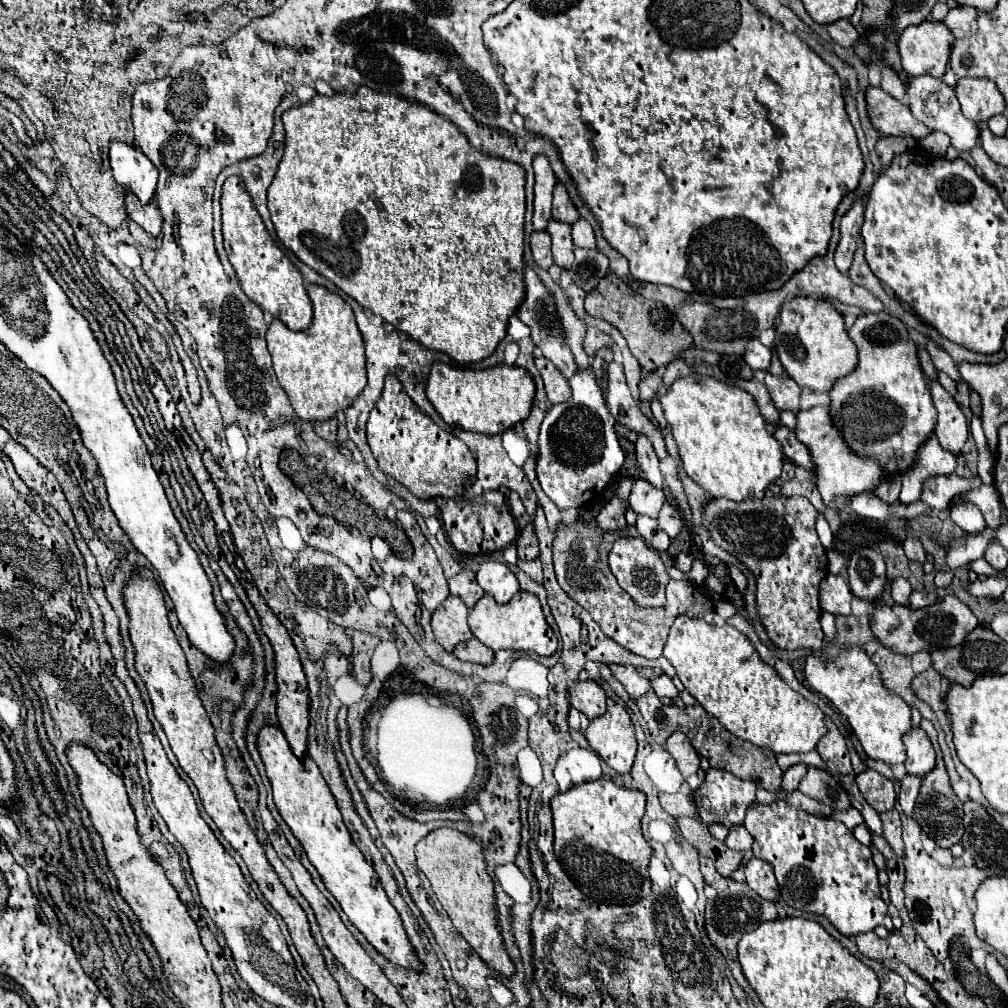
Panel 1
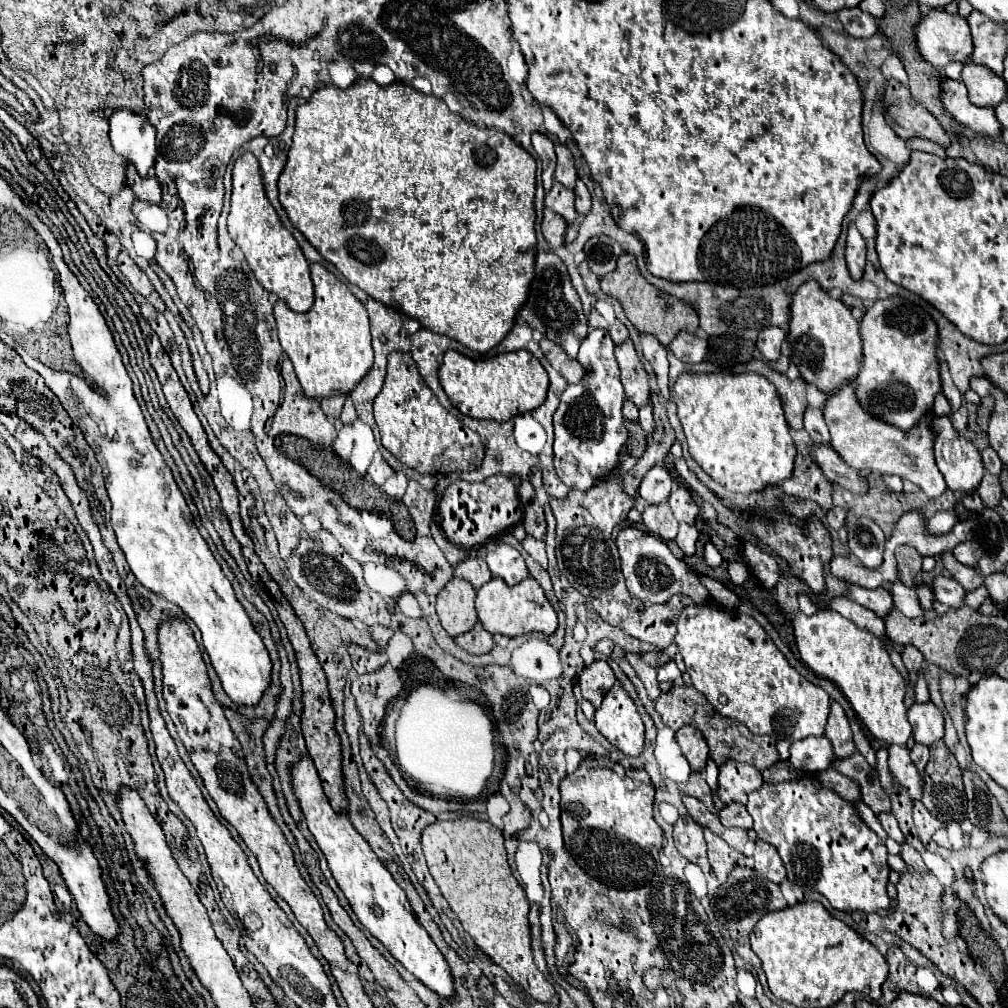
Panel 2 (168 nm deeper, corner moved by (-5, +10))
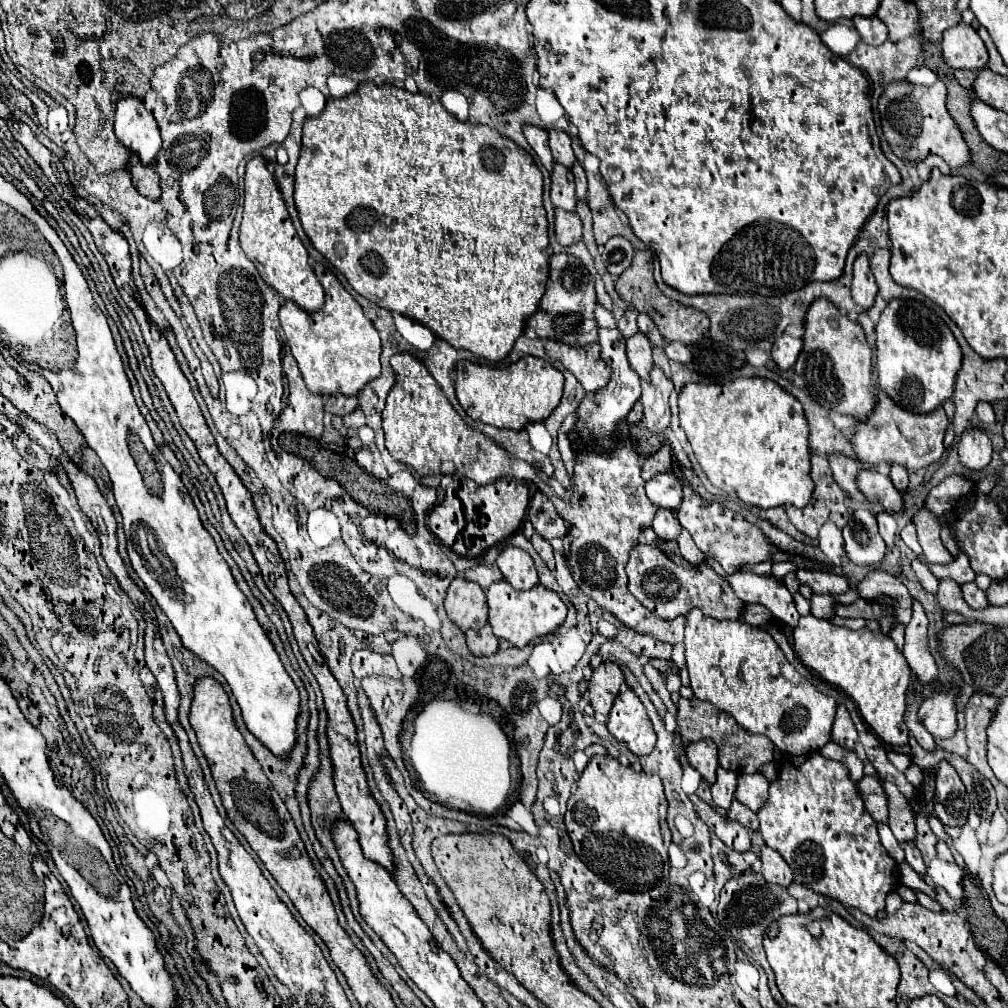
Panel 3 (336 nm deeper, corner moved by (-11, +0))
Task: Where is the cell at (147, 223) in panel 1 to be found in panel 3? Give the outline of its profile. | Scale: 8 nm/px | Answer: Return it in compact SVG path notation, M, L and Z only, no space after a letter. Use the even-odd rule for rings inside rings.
M130 153L130 161L128 161L128 171L132 175L132 183L134 187L148 199L158 201L160 197L160 177L156 175L156 167L144 167L144 163L140 163L140 157L136 153Z

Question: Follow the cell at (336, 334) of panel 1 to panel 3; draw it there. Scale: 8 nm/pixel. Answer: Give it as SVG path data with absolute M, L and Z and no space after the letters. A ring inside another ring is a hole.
M318 263L316 275L326 293L322 309L308 313L294 301L286 301L280 307L280 323L286 331L288 345L306 381L306 387L312 393L356 395L366 383L380 375L380 335L372 321L366 319L362 307L328 267Z

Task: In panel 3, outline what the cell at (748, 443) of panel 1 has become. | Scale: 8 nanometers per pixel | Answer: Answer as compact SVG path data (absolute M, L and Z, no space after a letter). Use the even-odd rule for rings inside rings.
M738 377L722 384L688 383L678 395L678 409L682 429L686 431L692 451L712 485L728 495L736 493L744 503L762 509L778 505L808 505L814 491L814 483L810 479L808 421L804 419L802 403L784 391L776 381L764 377Z

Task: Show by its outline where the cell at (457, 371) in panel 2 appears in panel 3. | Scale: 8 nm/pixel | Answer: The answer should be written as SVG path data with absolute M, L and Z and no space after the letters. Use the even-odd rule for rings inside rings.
M522 357L506 367L488 367L470 361L456 365L456 397L462 409L476 421L500 429L524 429L534 421L544 421L556 409L562 397L564 375L548 361L538 357Z

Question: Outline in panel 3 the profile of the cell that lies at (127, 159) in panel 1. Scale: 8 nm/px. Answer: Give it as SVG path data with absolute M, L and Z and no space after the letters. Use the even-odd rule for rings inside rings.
M124 97L116 103L116 137L124 147L134 149L144 165L150 165L162 147L158 123L138 97Z

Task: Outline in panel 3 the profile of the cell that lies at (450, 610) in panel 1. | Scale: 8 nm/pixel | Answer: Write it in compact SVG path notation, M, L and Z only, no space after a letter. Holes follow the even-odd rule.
M458 575L446 593L446 613L462 631L480 629L488 619L486 593L478 583Z

